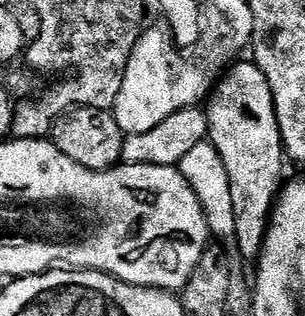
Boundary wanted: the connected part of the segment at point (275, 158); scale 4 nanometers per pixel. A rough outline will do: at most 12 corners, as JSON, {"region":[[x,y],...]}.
{"region":[[234,62],[205,112],[233,241],[260,256],[285,164],[274,99]]}

